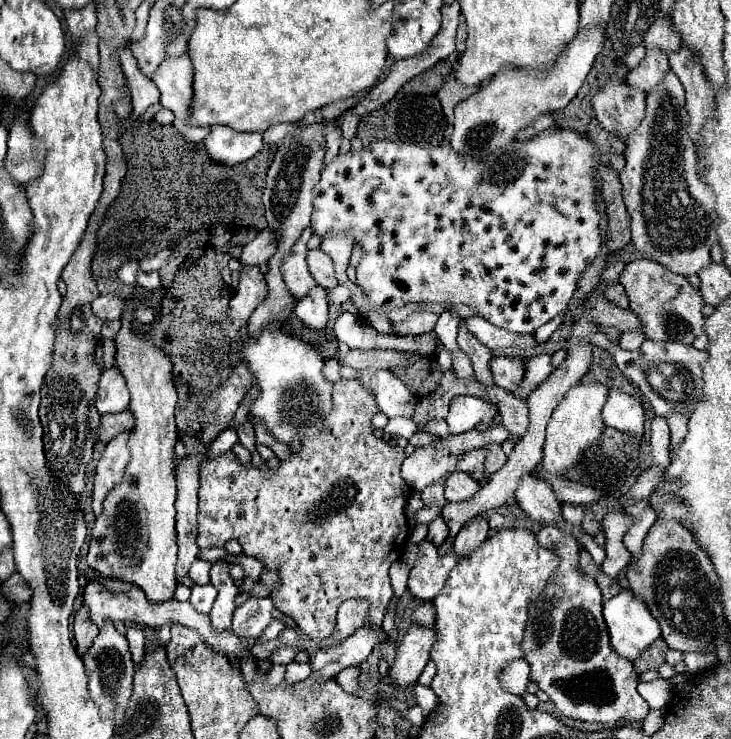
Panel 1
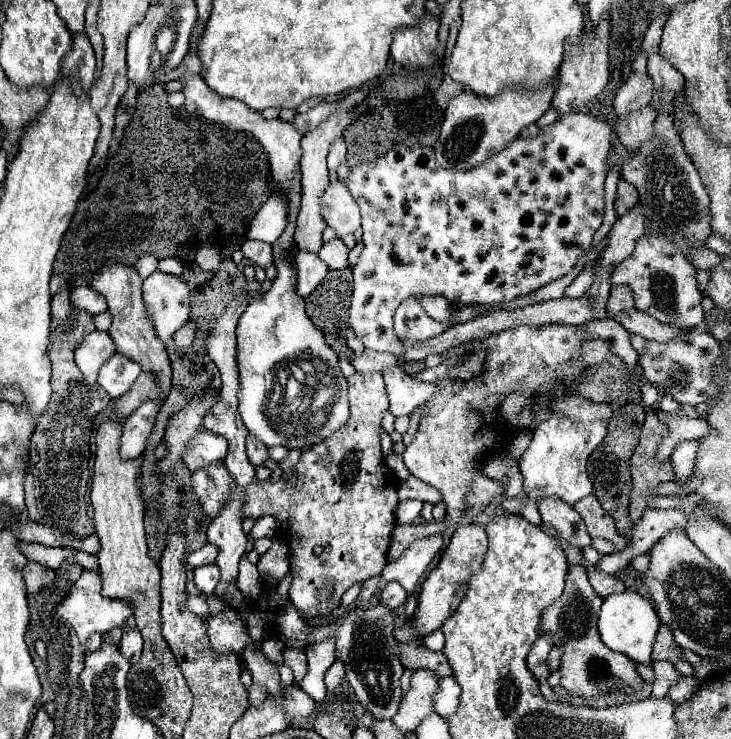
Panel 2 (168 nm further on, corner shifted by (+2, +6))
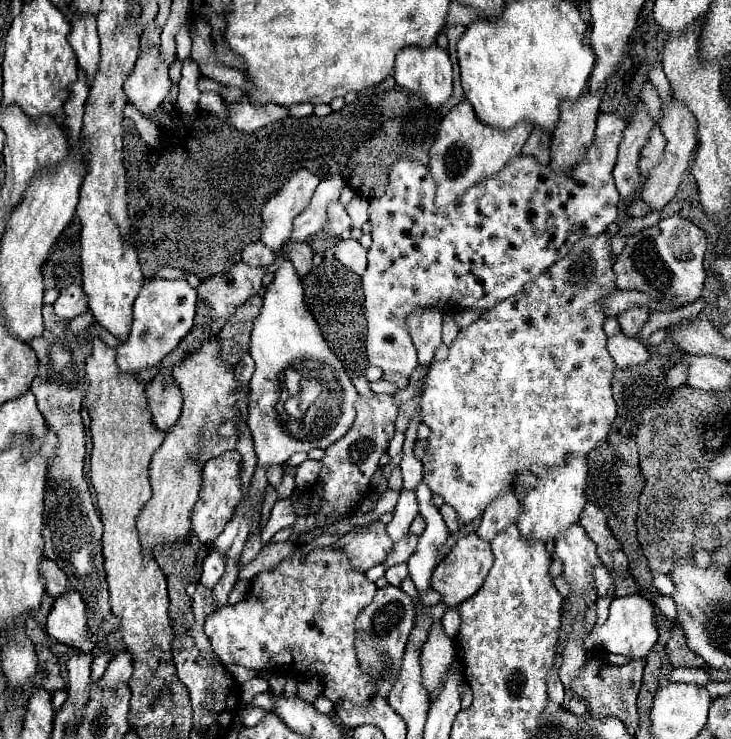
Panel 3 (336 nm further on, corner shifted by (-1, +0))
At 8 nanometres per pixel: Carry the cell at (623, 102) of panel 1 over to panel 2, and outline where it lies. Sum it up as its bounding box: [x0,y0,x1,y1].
[616,105,656,153]

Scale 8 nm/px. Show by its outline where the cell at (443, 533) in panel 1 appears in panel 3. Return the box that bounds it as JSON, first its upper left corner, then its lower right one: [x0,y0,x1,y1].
[439,505,459,533]

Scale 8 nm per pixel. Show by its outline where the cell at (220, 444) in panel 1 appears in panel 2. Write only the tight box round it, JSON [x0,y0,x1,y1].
[184,429,228,471]

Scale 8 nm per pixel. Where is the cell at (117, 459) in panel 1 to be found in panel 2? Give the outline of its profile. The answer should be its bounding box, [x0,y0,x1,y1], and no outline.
[122,401,158,459]

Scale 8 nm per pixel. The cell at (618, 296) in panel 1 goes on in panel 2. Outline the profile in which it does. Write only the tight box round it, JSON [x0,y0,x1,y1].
[606,285,634,317]

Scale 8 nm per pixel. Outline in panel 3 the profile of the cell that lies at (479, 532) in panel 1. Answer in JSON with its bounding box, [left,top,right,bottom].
[431,533,493,609]

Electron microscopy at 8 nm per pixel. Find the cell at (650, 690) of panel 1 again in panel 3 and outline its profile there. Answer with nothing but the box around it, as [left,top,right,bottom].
[583,593,659,659]

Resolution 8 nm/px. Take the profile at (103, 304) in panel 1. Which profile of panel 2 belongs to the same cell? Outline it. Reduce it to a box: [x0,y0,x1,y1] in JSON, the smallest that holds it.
[70,287,106,315]

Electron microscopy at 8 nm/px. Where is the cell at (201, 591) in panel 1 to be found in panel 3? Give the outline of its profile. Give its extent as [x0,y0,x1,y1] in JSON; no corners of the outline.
[199,551,225,589]

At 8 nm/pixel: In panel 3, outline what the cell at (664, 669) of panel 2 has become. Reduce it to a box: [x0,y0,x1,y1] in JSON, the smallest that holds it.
[667,669,709,685]

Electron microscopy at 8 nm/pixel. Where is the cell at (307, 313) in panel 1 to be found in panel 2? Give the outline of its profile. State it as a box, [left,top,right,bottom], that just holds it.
[296,251,326,297]

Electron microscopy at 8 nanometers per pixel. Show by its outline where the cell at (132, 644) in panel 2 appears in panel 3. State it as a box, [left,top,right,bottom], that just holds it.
[99,651,133,689]

